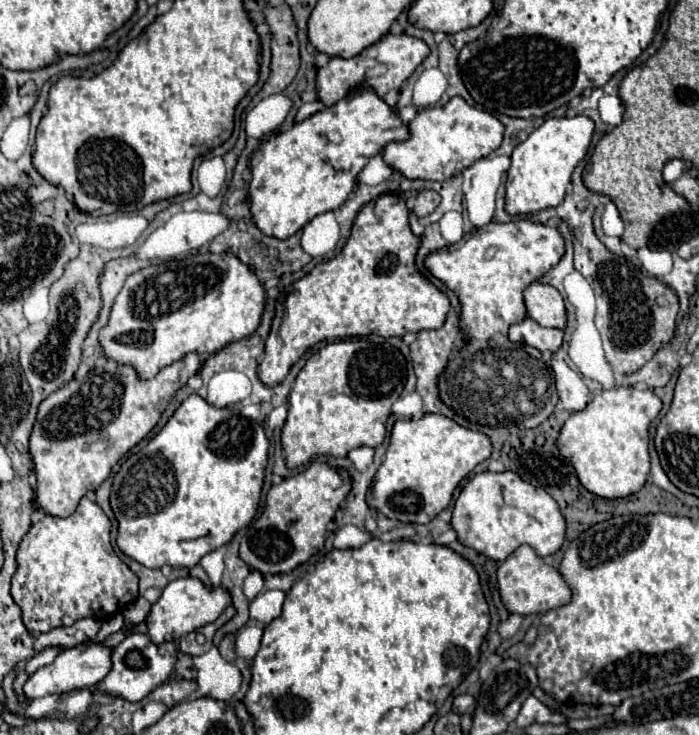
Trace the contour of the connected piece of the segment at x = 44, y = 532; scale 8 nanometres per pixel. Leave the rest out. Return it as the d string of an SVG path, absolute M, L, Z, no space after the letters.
M82 498L72 516L44 516L22 538L10 594L22 610L22 622L30 634L70 626L88 616L104 620L138 598L138 578L112 550L110 526L102 508L94 500Z

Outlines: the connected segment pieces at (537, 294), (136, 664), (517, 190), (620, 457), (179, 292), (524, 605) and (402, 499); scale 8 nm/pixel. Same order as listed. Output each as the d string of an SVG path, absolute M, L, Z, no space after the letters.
M532 282L524 290L524 304L526 304L526 314L534 318L540 326L548 328L564 328L566 324L566 310L560 292L542 282Z
M130 634L116 648L112 648L112 654L110 654L112 668L108 676L96 684L96 692L106 694L106 696L124 698L128 702L140 702L154 688L158 688L160 684L168 680L168 674L172 674L172 654L176 654L174 642L152 646L146 634Z
M584 116L574 118L550 118L536 128L520 146L514 148L506 178L506 204L504 210L510 216L538 214L544 208L560 206L566 194L566 186L578 162L586 156L594 132L594 122Z
M612 388L602 390L592 396L584 410L574 412L562 426L556 446L558 450L572 462L580 484L602 498L620 498L638 492L650 472L650 456L648 456L648 428L650 422L662 410L662 400L652 390L638 390L638 388Z
M198 252L186 256L184 260L176 258L160 264L150 264L130 274L114 300L106 326L100 328L98 340L106 358L114 360L116 364L132 366L140 380L148 380L156 376L164 366L184 358L190 352L208 356L212 352L222 350L230 342L254 334L256 328L260 326L262 310L264 288L258 282L256 274L248 270L248 266L244 266L232 254Z
M530 546L516 548L504 562L498 566L498 588L502 604L512 614L528 616L528 614L544 614L556 606L568 604L570 590L564 586L564 578L560 578L560 572L554 566L548 566Z
M424 414L420 420L398 420L390 432L386 456L372 480L372 508L390 520L404 524L428 524L442 512L460 480L480 462L490 458L492 444L488 436L458 426L440 414Z

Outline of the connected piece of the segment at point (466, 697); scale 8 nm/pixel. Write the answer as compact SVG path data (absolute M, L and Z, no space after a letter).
M460 694L454 698L452 712L462 716L462 714L472 714L472 710L474 710L474 698L470 694Z

